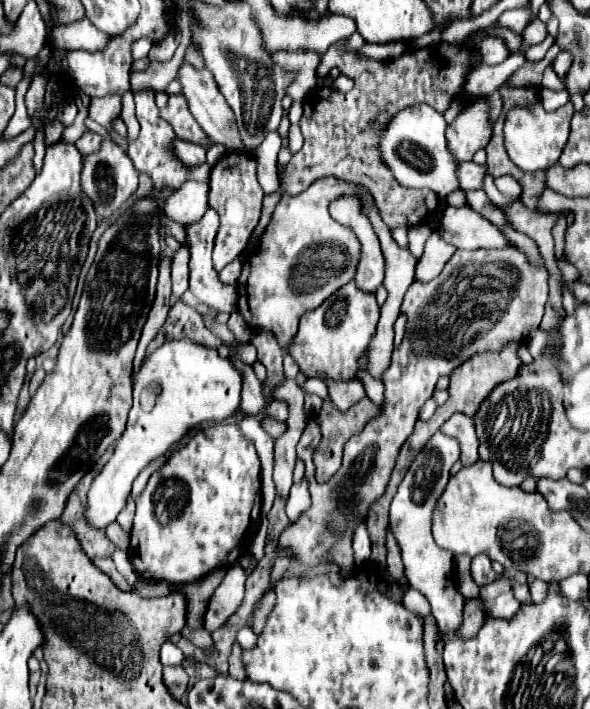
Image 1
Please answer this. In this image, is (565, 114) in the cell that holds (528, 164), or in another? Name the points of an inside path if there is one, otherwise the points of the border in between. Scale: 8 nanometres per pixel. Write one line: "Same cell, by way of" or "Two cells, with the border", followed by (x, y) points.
Same cell, by way of (528, 155)

